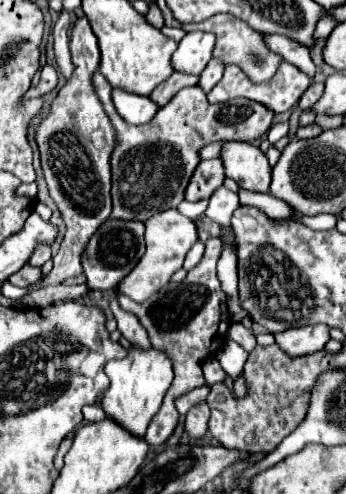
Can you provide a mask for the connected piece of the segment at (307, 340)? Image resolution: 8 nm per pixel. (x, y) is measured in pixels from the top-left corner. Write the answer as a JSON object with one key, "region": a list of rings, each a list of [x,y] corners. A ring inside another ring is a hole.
{"region":[[[326,324],[290,328],[276,334],[276,342],[290,356],[304,356],[304,354],[318,352],[326,346],[328,340],[330,340],[330,328]]]}

